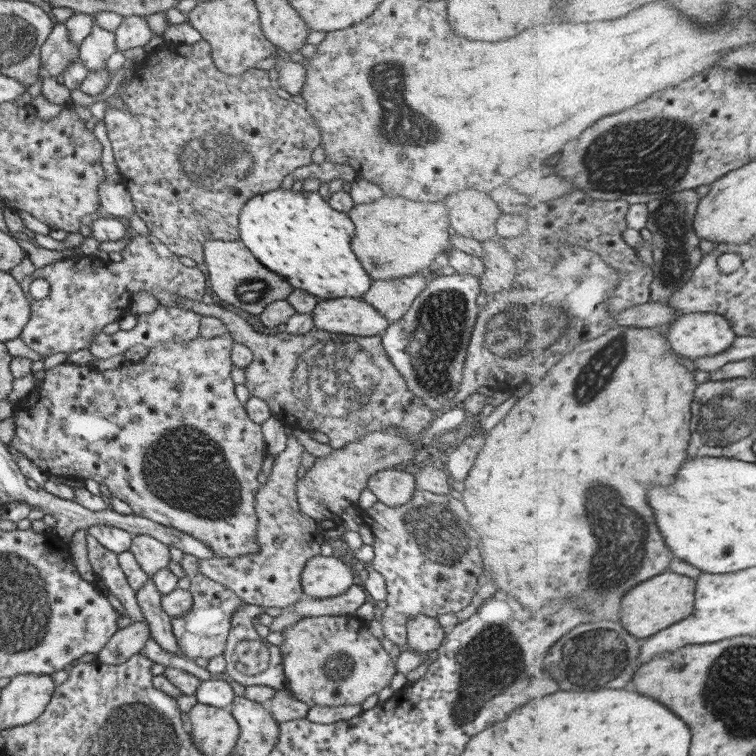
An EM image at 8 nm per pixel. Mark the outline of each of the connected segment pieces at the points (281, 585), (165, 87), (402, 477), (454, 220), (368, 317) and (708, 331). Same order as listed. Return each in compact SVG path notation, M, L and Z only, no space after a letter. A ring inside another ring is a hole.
M288 433L285 448L274 456L264 487L258 487L254 497L258 552L237 558L198 560L203 576L228 588L245 604L283 609L299 601L303 596L299 574L307 560L320 555L323 533L317 530L318 526L310 516L299 511L295 496L296 472L303 451L305 448Z
M199 40L196 44L175 45L171 41L156 41L150 47L146 48L144 57L138 62L131 65L133 76L130 80L129 92L122 97L127 110L130 113L123 112L105 112L104 126L106 128L107 139L111 145L113 158L116 167L121 176L121 184L128 191L129 196L134 204L134 212L139 216L148 232L153 235L158 242L164 244L174 255L187 256L197 264L203 263L202 246L206 240L224 240L236 241L239 238L238 231L238 214L246 200L255 195L271 192L281 184L281 180L296 168L307 166L310 163L312 151L319 145L319 128L313 122L313 116L303 106L296 104L290 99L280 98L275 92L275 82L268 79L265 70L251 69L242 74L229 76L220 72L211 59L211 48L206 41ZM143 184L149 186L171 186L175 190L165 190L165 188L141 188Z
M402 467L383 469L373 473L370 477L367 477L366 490L369 490L379 503L384 503L387 507L399 507L406 504L414 494L414 482L414 474L411 474L409 470L408 472L404 471Z
M465 190L461 194L451 194L443 204L448 224L456 234L480 242L495 236L495 220L500 211L487 194Z
M361 298L319 300L310 312L317 330L357 336L381 335L389 323Z
M714 312L681 315L667 331L674 352L692 360L725 352L737 337L729 320Z

